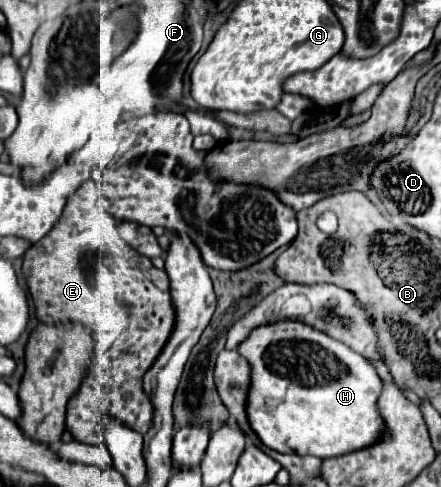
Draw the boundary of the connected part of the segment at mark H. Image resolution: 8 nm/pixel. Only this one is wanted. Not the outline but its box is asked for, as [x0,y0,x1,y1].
[238,323,388,459]

